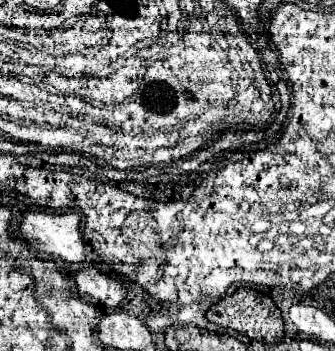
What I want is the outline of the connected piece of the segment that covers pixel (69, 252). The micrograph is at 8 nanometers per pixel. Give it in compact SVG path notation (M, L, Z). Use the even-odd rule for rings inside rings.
M25 213L21 235L35 251L59 255L67 263L83 263L87 257L77 213Z

